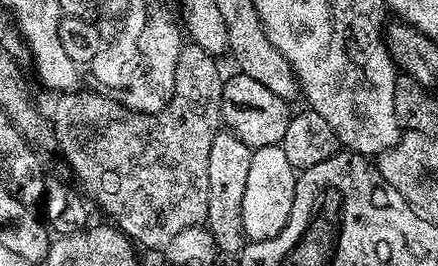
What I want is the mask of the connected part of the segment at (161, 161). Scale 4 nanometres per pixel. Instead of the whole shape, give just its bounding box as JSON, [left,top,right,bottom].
[52,42,224,249]

